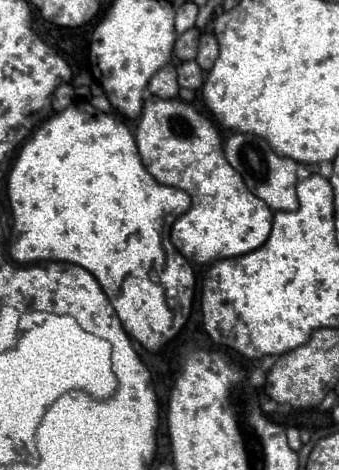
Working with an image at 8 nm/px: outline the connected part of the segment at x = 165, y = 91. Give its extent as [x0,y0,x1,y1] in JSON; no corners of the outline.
[148,64,180,98]

